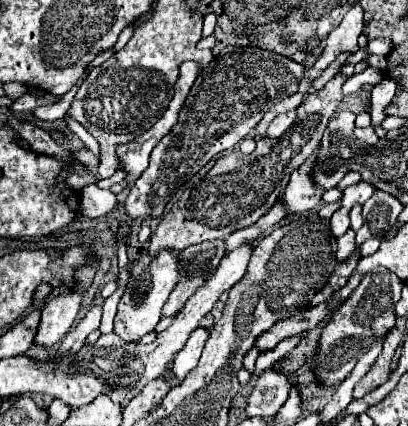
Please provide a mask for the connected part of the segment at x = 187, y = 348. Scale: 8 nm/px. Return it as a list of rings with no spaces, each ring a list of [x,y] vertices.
[[[198,327],[192,331],[188,343],[184,345],[182,351],[178,351],[178,355],[174,357],[174,363],[172,363],[172,373],[178,381],[182,381],[196,365],[198,365],[198,359],[200,359],[200,353],[204,349],[204,343],[208,341],[208,329],[204,327]]]

